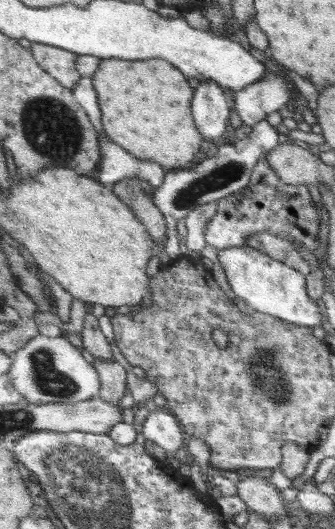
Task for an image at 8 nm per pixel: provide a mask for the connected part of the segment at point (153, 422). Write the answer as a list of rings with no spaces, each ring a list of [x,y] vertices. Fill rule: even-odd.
[[[150,405],[150,412],[141,433],[151,441],[154,441],[165,451],[177,451],[185,447],[187,437],[179,425],[178,419],[165,407]]]

